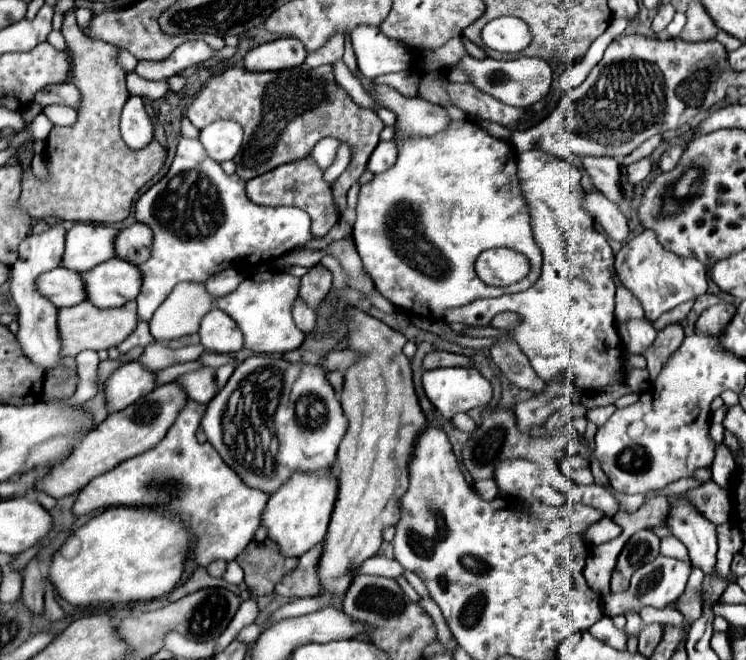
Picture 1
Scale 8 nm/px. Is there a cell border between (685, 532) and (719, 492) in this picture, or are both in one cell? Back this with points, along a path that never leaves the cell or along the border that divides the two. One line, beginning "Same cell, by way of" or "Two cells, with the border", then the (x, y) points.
Two cells, with the border (682, 496), (716, 526)

